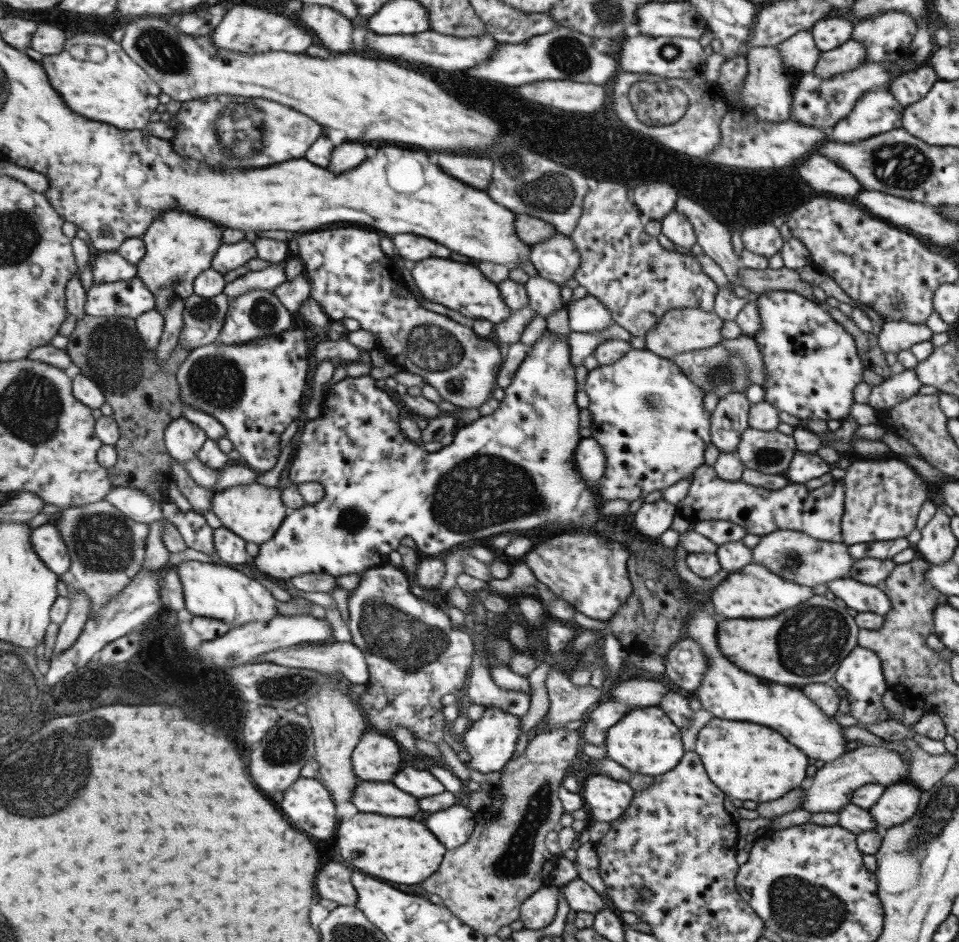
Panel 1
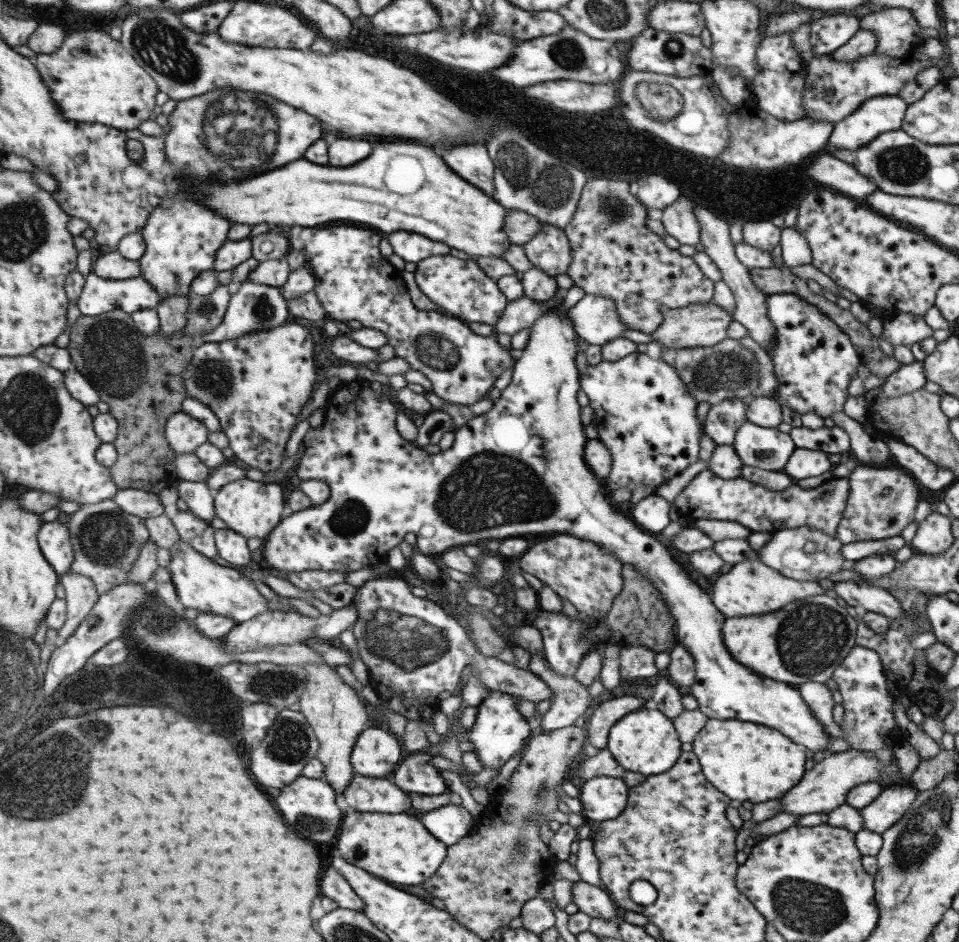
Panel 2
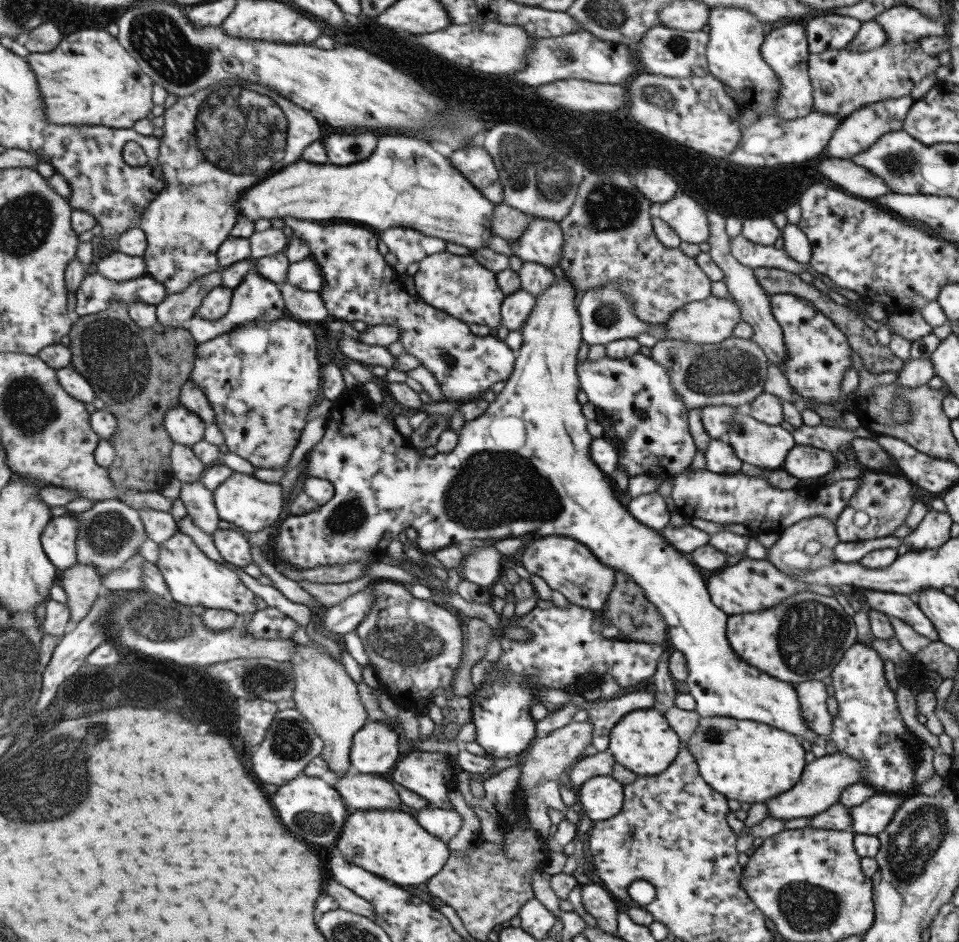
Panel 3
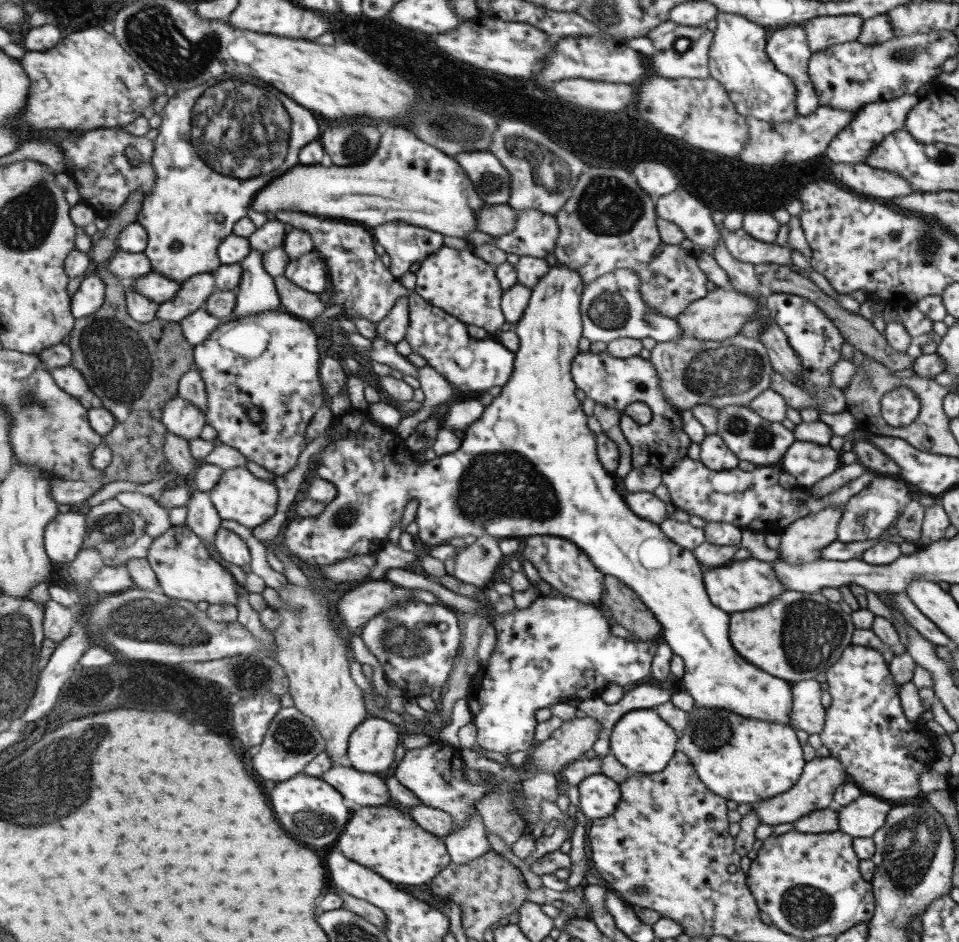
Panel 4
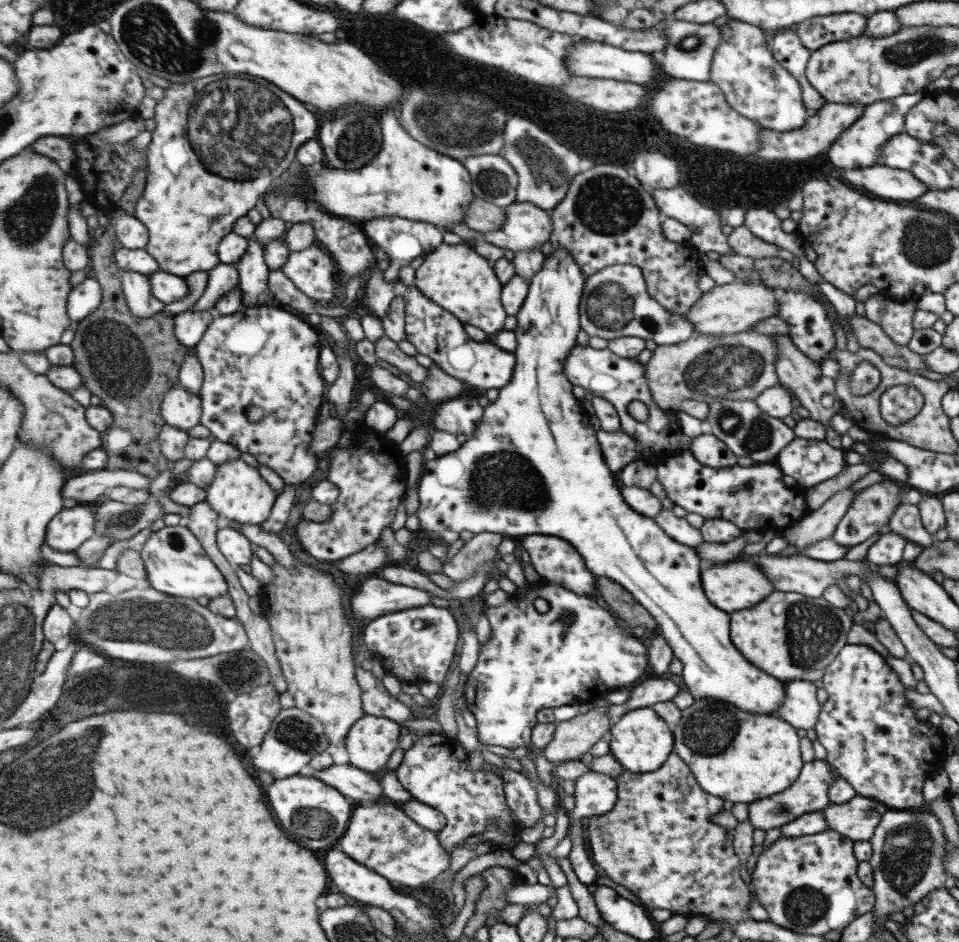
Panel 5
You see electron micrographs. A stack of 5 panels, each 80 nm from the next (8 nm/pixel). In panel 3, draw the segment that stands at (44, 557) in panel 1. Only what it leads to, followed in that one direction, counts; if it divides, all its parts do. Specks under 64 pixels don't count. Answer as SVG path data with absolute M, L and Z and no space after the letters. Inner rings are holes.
M58 516L47 525L43 535L47 557L59 570L67 570L78 562L79 519Z

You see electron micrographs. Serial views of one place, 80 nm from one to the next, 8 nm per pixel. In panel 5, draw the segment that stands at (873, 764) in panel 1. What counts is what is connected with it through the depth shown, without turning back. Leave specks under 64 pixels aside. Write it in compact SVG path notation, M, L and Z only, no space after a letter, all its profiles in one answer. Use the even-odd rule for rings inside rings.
M812 759L802 764L801 772L798 774L795 784L791 784L791 788L783 790L781 794L775 796L767 796L763 800L749 803L747 808L749 822L752 827L764 830L779 828L782 824L787 824L795 820L798 816L813 811L821 811L828 806L829 785L836 779L837 774L833 772L832 766L825 760Z

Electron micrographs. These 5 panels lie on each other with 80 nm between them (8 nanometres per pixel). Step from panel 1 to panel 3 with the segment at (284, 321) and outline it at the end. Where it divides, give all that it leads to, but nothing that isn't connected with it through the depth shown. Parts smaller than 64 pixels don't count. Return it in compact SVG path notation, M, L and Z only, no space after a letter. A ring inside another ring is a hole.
M252 257L251 260L252 269L248 272L245 280L234 289L230 311L220 321L205 320L200 316L194 315L187 324L186 327L189 329L189 332L191 332L191 336L195 337L195 340L199 342L199 344L231 333L241 327L241 325L254 322L254 320L271 322L272 320L279 320L280 318L288 316L286 300L280 286L275 281L269 280L267 277L259 274L258 268L256 267L257 259Z

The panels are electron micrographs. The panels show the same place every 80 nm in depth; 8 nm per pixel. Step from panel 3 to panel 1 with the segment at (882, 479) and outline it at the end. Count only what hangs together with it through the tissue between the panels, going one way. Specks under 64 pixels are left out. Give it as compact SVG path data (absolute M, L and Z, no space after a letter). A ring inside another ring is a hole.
M897 457L883 459L859 459L852 462L839 479L843 483L844 503L840 519L841 542L845 545L861 544L871 541L889 541L906 537L915 529L915 519L927 498L927 482L923 480L906 462Z

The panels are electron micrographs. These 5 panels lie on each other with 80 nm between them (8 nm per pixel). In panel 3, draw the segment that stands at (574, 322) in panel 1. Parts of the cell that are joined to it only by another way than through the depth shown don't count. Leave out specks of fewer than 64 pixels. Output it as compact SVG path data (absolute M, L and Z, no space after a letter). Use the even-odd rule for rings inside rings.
M612 280L602 286L596 286L579 294L576 300L576 311L580 322L580 336L587 345L607 345L609 342L635 338L637 334L651 334L657 341L667 339L667 331L662 324L648 324L639 320L630 308L628 298L618 290L620 282Z

